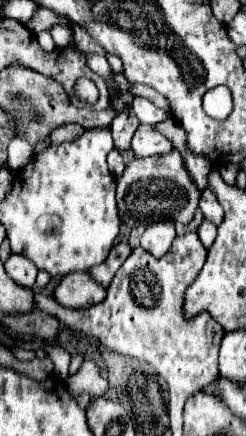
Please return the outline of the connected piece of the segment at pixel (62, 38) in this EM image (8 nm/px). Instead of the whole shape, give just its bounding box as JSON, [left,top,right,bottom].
[51,25,73,47]

